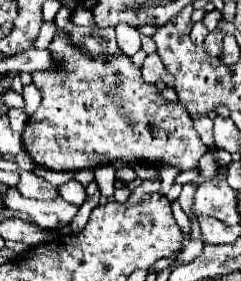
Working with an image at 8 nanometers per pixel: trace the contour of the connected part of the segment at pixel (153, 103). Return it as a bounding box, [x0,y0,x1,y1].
[22,27,208,171]

